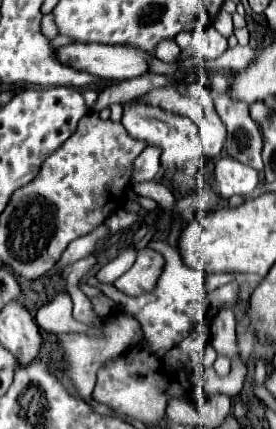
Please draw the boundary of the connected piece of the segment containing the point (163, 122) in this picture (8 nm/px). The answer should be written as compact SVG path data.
M133 99L133 101L127 101L127 103L133 103L133 107L125 107L123 117L121 117L121 125L129 131L131 137L147 141L149 145L161 147L161 169L163 171L171 171L179 165L185 165L191 159L201 157L199 131L197 131L197 125L189 117L161 111L161 107L147 105L141 99Z

